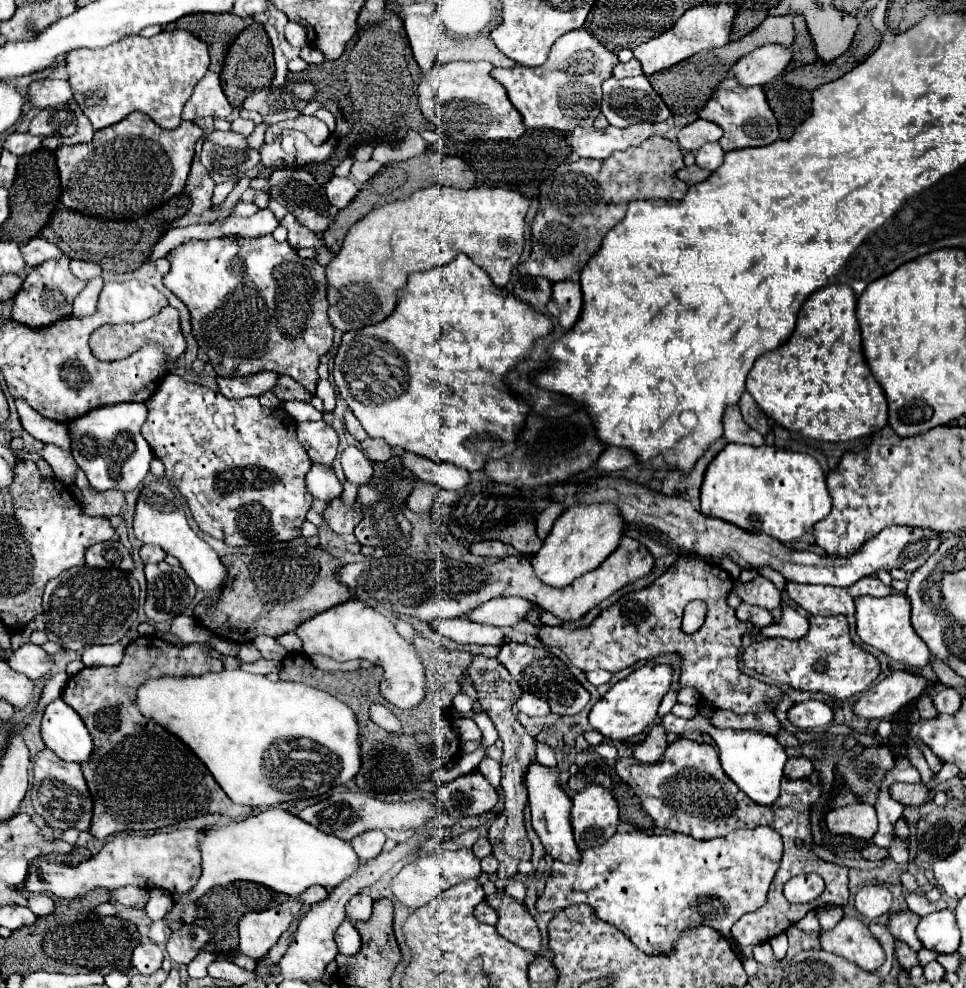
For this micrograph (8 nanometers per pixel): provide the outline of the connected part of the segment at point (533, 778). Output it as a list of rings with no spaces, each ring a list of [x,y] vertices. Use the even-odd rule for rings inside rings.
[[[530,764],[528,774],[526,774],[526,788],[528,788],[528,804],[532,812],[532,828],[540,836],[542,846],[546,852],[552,856],[552,860],[560,860],[564,864],[580,864],[580,848],[576,846],[574,840],[574,830],[570,822],[570,810],[572,810],[572,800],[564,790],[558,786],[558,768],[548,770],[540,764]]]

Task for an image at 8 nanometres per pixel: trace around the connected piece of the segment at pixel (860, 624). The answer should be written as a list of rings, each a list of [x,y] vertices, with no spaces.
[[[890,594],[886,598],[870,598],[870,596],[856,598],[856,630],[866,644],[882,650],[892,660],[902,662],[916,672],[920,672],[928,664],[930,652],[928,646],[920,640],[920,636],[912,628],[910,600],[906,594]]]

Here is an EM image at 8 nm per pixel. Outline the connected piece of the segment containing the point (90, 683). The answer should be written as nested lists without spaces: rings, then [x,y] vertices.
[[[140,636],[126,648],[124,660],[118,666],[100,666],[100,668],[84,668],[76,676],[72,676],[64,688],[62,700],[76,710],[76,714],[84,720],[88,732],[94,738],[94,752],[88,764],[82,764],[84,778],[92,792],[94,800],[94,816],[90,834],[94,838],[108,838],[114,832],[124,830],[156,830],[164,828],[188,818],[198,818],[204,814],[222,814],[234,822],[242,822],[252,816],[252,806],[234,804],[224,790],[218,786],[208,768],[200,762],[200,758],[172,732],[148,720],[140,714],[136,704],[136,692],[140,684],[152,678],[186,678],[186,676],[202,676],[210,672],[210,650],[206,644],[190,644],[184,648],[176,648],[158,636]]]

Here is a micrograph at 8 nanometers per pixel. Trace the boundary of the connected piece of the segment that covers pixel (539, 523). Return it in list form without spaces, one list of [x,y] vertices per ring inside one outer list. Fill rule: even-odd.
[[[559,503],[549,504],[536,520],[536,531],[538,537],[544,540],[550,533],[555,520],[562,514],[563,508]]]

